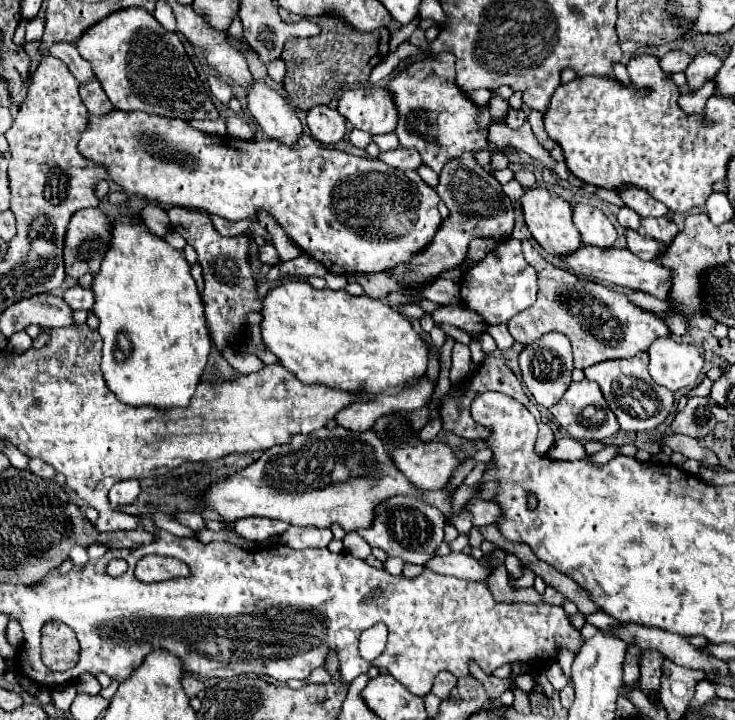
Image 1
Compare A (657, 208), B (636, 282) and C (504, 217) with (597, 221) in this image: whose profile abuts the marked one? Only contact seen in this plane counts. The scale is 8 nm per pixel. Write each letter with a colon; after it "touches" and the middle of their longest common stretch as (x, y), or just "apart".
A: apart
B: touches (597, 246)
C: apart

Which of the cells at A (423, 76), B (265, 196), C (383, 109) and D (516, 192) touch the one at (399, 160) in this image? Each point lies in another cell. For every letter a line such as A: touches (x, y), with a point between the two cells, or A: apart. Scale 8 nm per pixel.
A: touches (415, 150)
B: touches (393, 166)
C: apart
D: apart

